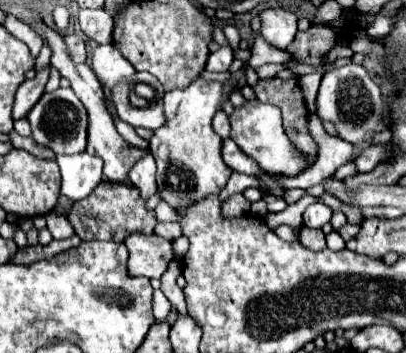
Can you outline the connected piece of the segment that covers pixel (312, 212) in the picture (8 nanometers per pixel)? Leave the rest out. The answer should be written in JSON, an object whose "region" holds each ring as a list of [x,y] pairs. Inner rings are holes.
{"region":[[[313,203],[313,205],[309,205],[307,209],[305,209],[305,213],[303,213],[303,225],[305,227],[313,227],[313,229],[321,229],[325,223],[329,223],[331,221],[331,209],[327,207],[327,205],[323,205],[323,203]]]}

